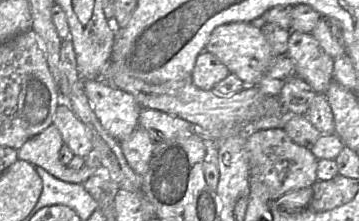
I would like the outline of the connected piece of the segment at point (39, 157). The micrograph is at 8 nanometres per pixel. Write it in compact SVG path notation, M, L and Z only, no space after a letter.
M51 124L44 131L27 140L17 150L18 158L45 169L58 179L77 184L83 184L102 168L98 152L94 149L85 158L85 165L80 170L73 170L63 165L59 159L63 144L58 128Z

